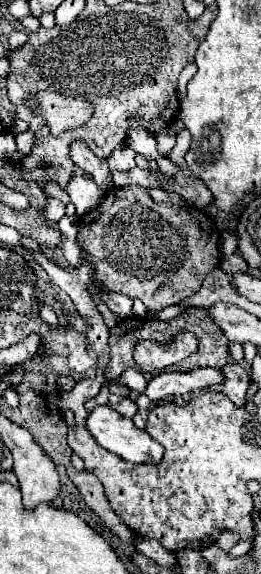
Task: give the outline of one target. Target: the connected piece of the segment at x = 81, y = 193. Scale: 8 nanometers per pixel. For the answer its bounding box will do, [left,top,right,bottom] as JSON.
[65,175,105,215]

